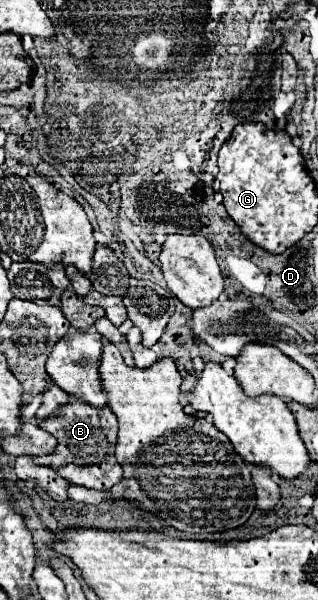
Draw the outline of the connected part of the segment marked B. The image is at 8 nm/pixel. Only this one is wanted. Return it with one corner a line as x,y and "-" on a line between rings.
70,398
68,406
60,408
60,418
50,418
44,422
44,430
56,436
58,446
52,458
34,458
34,462
52,466
62,478
70,484
94,488
94,490
108,490
122,478
122,466
114,458
118,422
112,410
104,410
104,414
96,414
92,406
84,406
80,398

